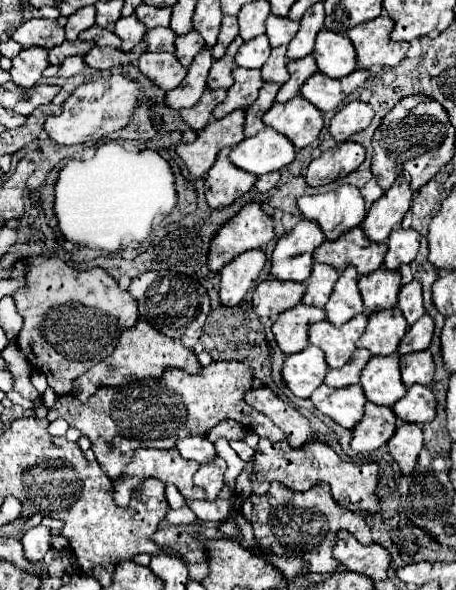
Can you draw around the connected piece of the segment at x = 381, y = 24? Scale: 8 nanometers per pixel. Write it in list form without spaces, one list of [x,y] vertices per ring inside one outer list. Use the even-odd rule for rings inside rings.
[[[379,16],[347,32],[349,40],[357,50],[359,68],[371,68],[377,64],[395,66],[405,56],[405,50],[401,50],[401,44],[391,40],[389,36],[391,30],[393,30],[393,22],[389,20],[389,16]]]

